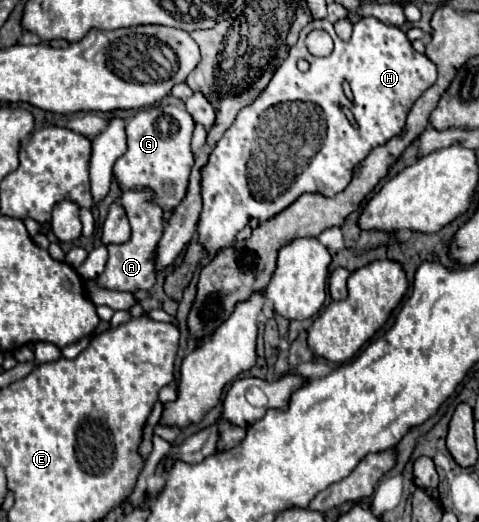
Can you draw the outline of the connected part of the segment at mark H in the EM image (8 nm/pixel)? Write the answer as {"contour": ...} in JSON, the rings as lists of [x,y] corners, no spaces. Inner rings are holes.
{"contour":[[[364,18],[354,24],[352,38],[348,42],[338,38],[334,26],[328,20],[316,20],[304,26],[298,42],[292,46],[288,58],[272,76],[268,88],[258,100],[254,100],[252,106],[238,112],[234,124],[224,132],[202,170],[204,208],[196,226],[196,240],[202,246],[202,252],[212,256],[222,248],[232,246],[236,234],[250,222],[250,218],[264,222],[288,208],[304,192],[320,192],[324,196],[336,196],[342,192],[350,184],[354,168],[366,160],[368,152],[380,144],[386,144],[392,136],[398,136],[404,130],[408,110],[412,108],[414,100],[418,100],[418,96],[434,84],[434,80],[436,66],[424,54],[418,54],[412,48],[408,36],[396,26],[382,24],[376,18]],[[314,28],[326,30],[334,40],[334,50],[326,58],[310,56],[306,50],[306,34]],[[298,60],[306,60],[310,70],[300,72],[296,68]],[[344,80],[350,84],[354,100],[344,96]],[[340,106],[346,106],[352,112],[356,126],[348,122]]]}

